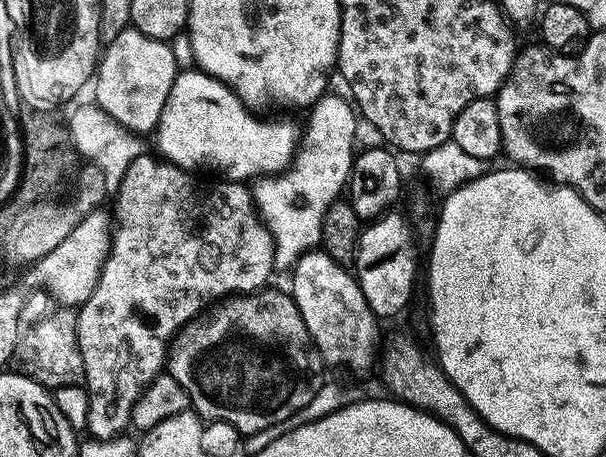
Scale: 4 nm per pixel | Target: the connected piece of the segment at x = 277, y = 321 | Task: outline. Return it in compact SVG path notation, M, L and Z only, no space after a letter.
M271 288L228 296L206 315L188 321L170 342L169 356L165 362L171 377L177 379L186 391L194 412L207 421L229 423L244 435L265 431L265 427L282 426L283 421L289 419L293 411L301 411L301 407L305 407L305 403L309 403L309 399L313 399L325 383L323 356L311 341L297 303L290 292L283 290L282 293Z

